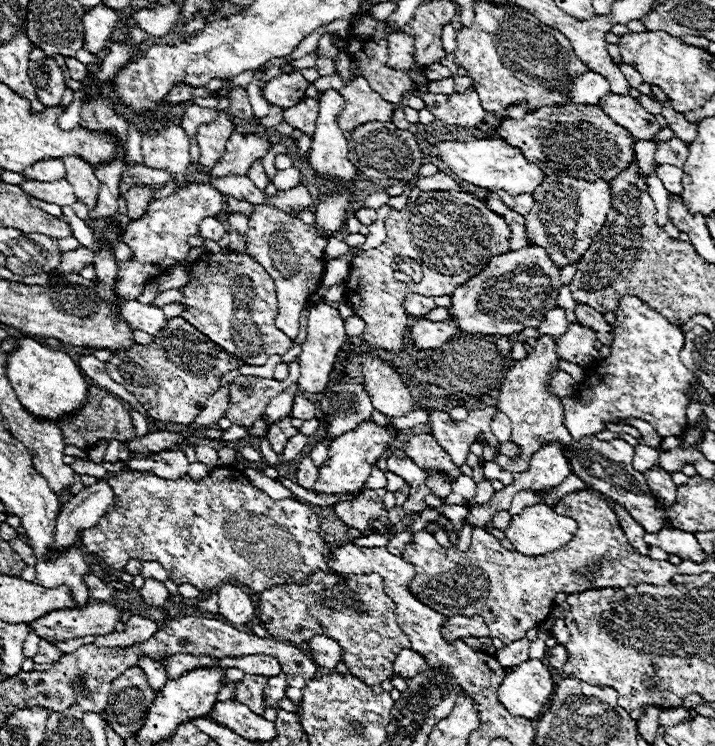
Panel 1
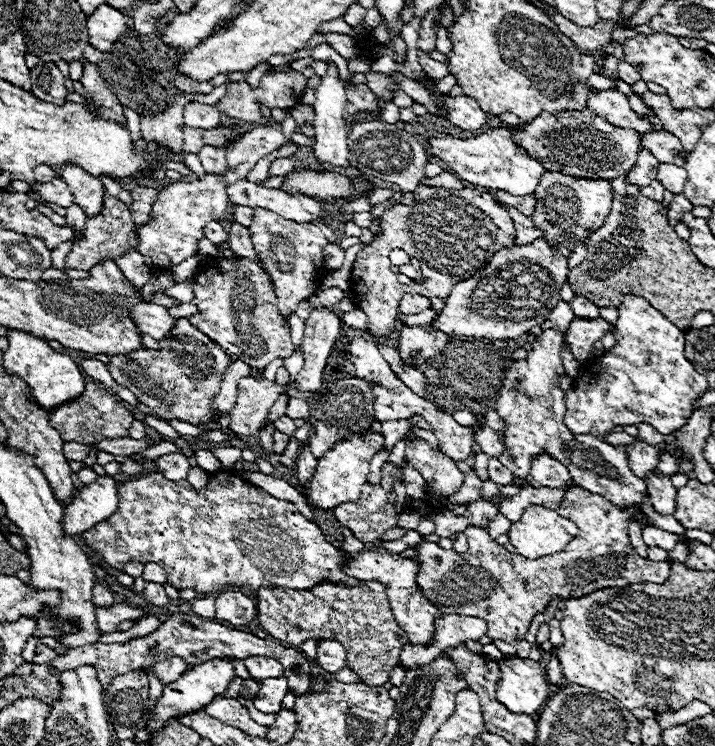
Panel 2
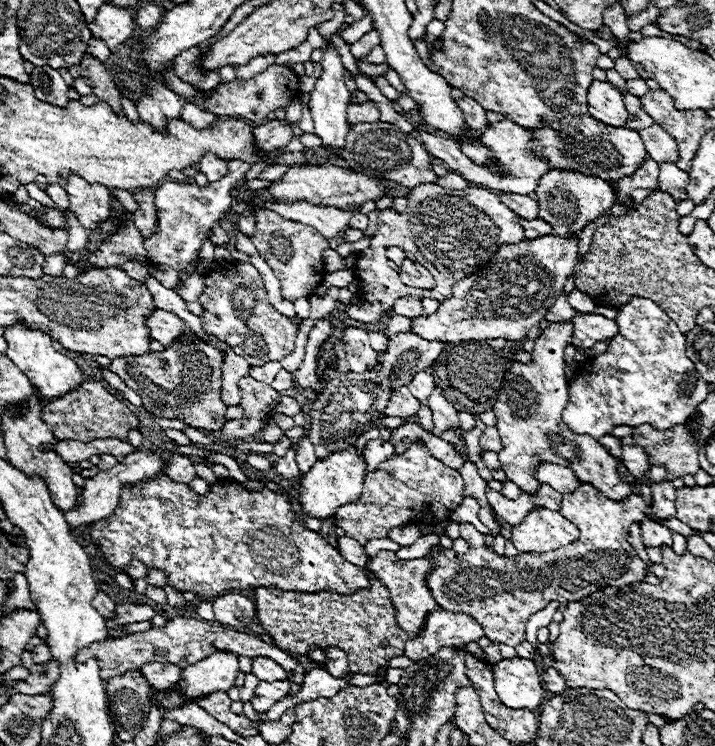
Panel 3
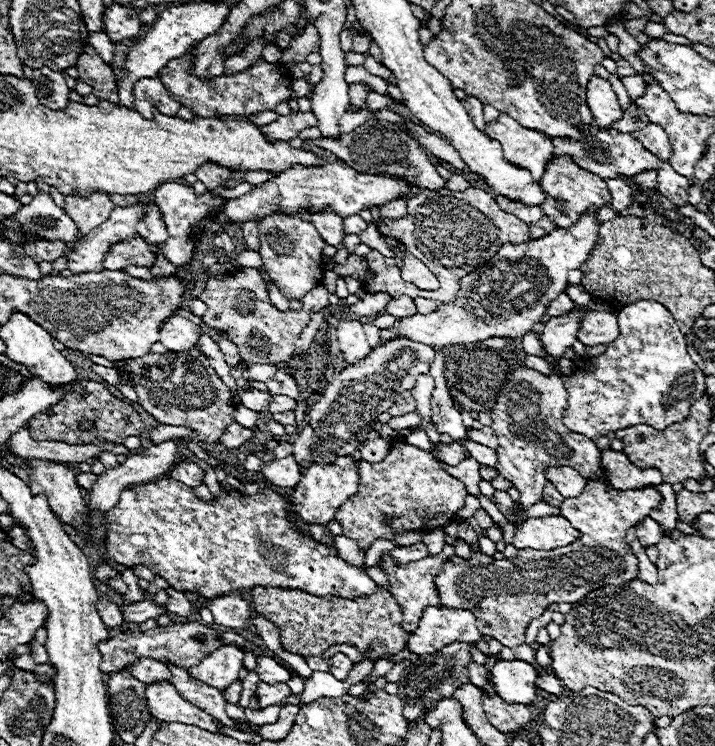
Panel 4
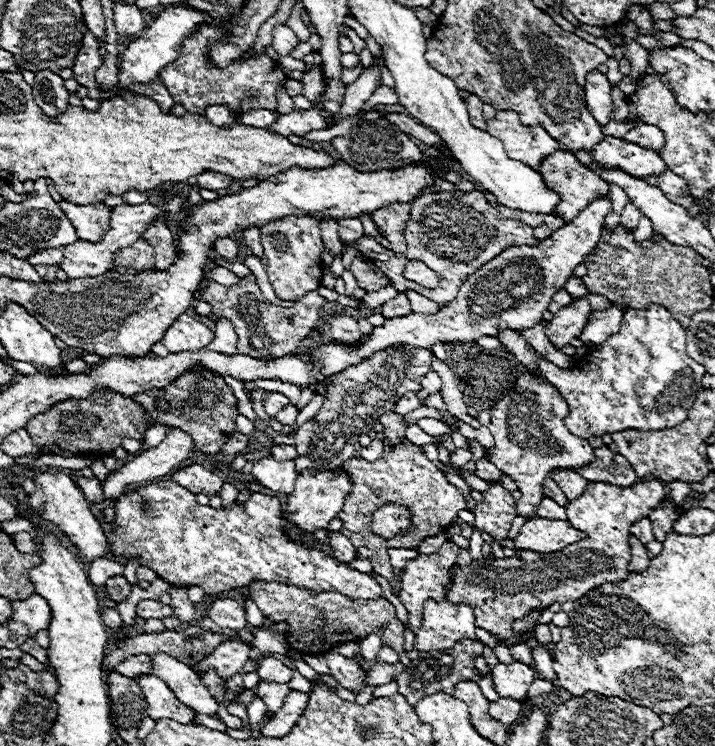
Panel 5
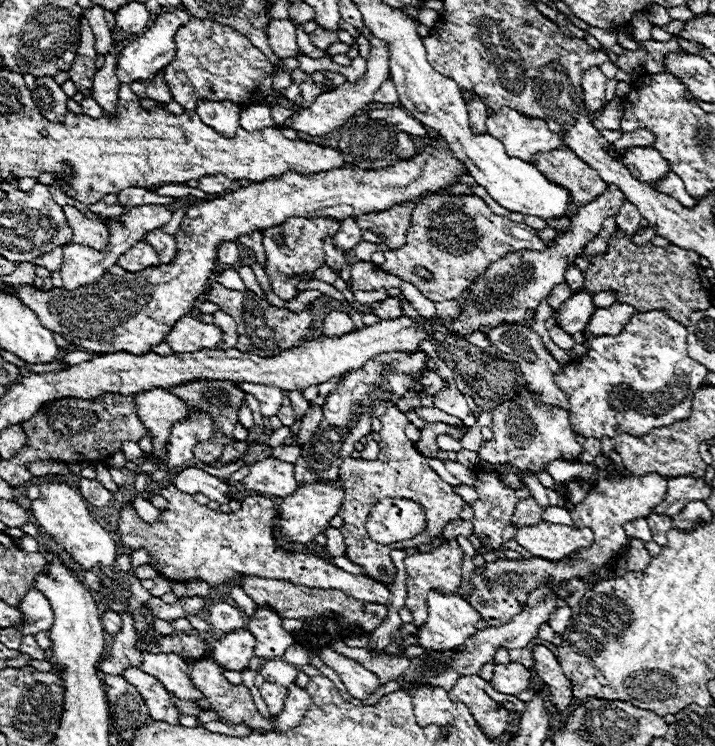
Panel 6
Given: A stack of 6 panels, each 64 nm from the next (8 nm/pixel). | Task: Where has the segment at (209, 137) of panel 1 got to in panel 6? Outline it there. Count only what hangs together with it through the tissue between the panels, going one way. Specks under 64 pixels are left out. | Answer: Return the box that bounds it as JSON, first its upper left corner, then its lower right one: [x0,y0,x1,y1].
[198,176,232,194]

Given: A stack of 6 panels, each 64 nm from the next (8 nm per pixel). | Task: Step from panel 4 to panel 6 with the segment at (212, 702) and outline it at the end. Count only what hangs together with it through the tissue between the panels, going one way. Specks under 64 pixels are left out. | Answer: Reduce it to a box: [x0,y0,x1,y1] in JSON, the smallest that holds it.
[140,652,208,708]

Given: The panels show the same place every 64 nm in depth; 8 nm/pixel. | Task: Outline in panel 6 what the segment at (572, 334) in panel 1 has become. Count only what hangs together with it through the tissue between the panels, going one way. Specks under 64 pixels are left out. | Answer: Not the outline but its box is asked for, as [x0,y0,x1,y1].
[586,302,636,336]

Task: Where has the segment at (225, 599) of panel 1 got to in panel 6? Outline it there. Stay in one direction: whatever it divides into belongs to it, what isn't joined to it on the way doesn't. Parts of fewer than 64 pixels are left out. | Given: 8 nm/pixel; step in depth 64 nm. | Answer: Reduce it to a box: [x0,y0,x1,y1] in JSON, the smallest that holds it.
[208,602,246,632]

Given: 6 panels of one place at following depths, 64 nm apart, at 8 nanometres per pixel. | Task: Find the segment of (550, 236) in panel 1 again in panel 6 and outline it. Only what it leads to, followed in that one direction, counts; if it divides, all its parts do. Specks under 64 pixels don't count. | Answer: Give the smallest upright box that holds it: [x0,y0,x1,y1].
[534,146,608,210]

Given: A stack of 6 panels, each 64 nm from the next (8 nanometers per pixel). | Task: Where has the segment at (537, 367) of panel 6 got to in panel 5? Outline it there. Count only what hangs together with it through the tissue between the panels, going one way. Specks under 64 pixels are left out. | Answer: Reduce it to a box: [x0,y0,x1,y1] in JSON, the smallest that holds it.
[498,330,542,374]

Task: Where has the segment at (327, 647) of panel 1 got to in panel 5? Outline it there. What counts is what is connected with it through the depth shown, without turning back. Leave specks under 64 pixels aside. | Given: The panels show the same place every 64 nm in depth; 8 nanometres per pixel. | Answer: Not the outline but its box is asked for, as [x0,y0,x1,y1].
[324,652,366,692]

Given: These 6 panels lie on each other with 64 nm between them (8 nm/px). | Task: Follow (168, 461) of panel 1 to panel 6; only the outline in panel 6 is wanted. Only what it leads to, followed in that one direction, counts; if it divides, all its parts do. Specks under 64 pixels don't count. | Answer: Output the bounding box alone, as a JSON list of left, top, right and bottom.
[172,466,230,504]

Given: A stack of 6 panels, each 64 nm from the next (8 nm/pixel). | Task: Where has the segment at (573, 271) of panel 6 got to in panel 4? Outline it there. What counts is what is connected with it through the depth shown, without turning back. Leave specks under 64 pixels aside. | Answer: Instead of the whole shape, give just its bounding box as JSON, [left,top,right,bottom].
[566,284,592,310]

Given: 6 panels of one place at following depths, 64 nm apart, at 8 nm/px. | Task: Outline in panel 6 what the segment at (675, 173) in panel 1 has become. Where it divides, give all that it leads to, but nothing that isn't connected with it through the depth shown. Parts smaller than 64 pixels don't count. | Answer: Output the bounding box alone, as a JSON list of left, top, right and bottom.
[656,172,696,208]

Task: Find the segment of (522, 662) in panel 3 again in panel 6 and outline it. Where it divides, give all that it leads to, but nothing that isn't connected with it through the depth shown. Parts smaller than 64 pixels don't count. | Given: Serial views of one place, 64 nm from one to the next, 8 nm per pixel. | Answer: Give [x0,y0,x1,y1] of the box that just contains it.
[490,662,532,696]

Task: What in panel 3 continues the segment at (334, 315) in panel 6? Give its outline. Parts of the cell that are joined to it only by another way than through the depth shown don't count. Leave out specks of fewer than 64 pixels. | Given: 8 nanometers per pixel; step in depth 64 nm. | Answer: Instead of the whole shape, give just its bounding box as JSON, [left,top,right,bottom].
[342,328,378,374]

